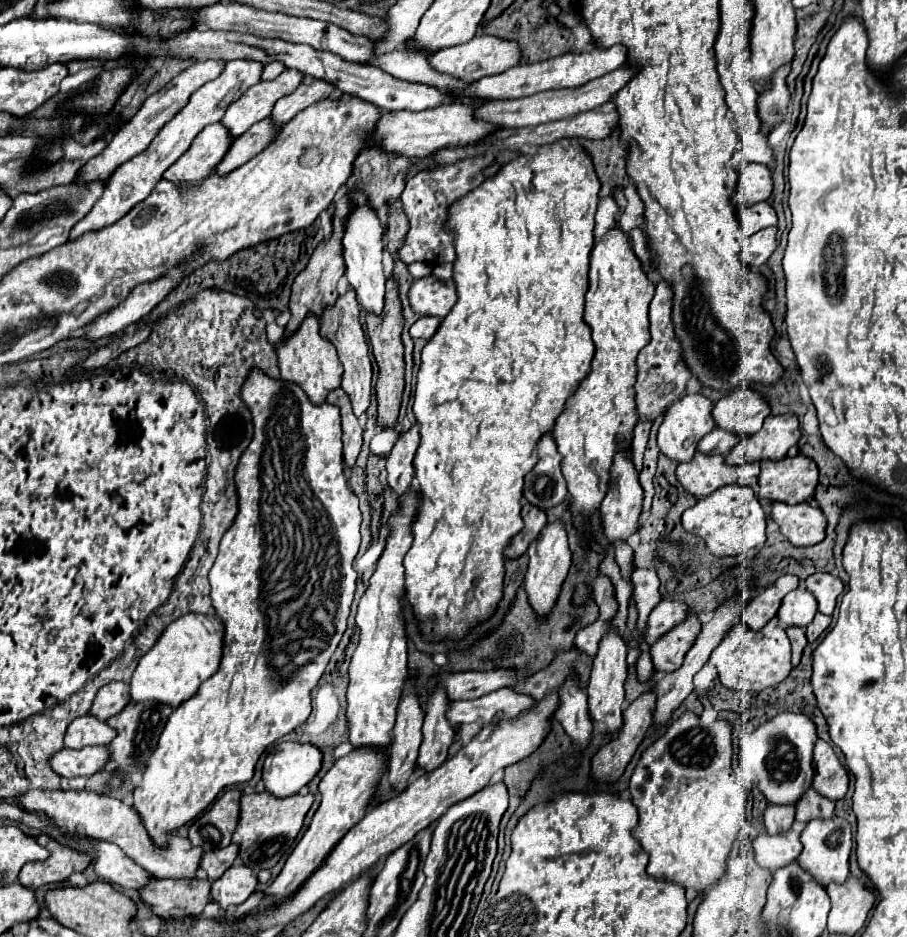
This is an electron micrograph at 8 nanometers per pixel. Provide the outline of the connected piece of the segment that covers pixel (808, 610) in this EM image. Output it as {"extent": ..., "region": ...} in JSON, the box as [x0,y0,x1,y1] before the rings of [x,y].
{"extent":[777,583,817,627],"region":[[[801,583],[795,591],[785,595],[785,599],[783,599],[781,607],[779,607],[777,617],[787,627],[789,625],[807,627],[813,621],[815,613],[817,613],[817,601]]]}

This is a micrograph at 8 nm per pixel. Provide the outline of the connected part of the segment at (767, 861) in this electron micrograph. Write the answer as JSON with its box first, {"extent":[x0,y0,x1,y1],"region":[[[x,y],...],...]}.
{"extent":[753,829,803,871],"region":[[[789,829],[789,831],[783,831],[781,835],[759,833],[753,839],[753,849],[755,849],[755,861],[765,869],[775,871],[795,861],[803,845],[799,841],[799,833],[795,829]]]}

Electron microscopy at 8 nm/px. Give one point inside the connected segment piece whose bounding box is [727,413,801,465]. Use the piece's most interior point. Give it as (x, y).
(780, 432)

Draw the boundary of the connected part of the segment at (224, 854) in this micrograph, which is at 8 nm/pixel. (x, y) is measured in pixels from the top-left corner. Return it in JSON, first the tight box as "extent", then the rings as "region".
{"extent":[201,843,239,883],"region":[[[231,843],[231,845],[225,847],[225,849],[209,851],[209,853],[203,855],[201,869],[205,869],[207,879],[213,883],[215,879],[219,879],[219,877],[237,861],[237,855],[239,855],[237,843]]]}

